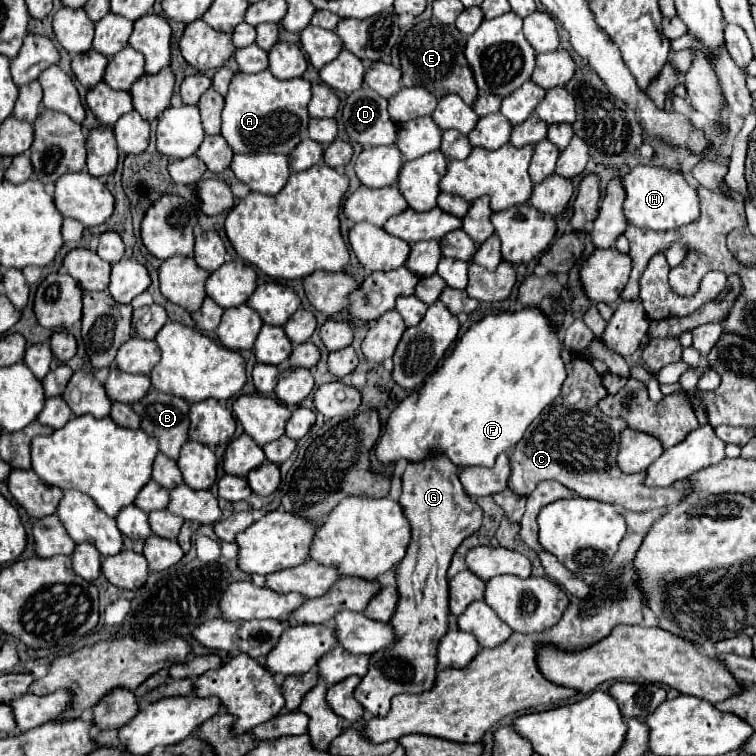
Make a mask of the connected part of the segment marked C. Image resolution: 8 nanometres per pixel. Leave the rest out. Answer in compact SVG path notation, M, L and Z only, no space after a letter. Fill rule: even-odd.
M562 354L562 358L568 370L564 390L556 398L556 404L548 406L528 426L520 444L514 446L514 464L512 464L512 476L508 480L508 488L512 492L528 496L540 482L558 480L578 496L612 502L616 506L634 512L672 506L684 500L690 492L686 480L678 480L670 486L656 488L644 484L646 472L624 474L620 470L618 448L620 448L620 434L626 428L626 424L620 418L604 416L596 408L598 400L602 400L608 394L606 388L602 386L602 376L594 370L594 366L588 360L580 356Z

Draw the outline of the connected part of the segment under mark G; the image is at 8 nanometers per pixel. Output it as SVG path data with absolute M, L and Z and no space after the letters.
M430 456L420 462L410 462L406 466L406 472L402 476L402 496L400 504L406 512L406 518L412 526L412 540L408 544L404 560L400 560L396 570L398 580L398 592L400 592L400 604L396 610L396 616L392 616L390 624L396 628L396 642L388 646L386 650L380 650L372 654L372 664L368 668L368 674L362 678L362 682L354 690L354 698L364 706L366 712L370 712L376 718L382 718L390 710L390 700L396 694L422 694L428 692L428 688L436 682L436 666L438 666L438 644L440 638L448 632L448 566L456 552L456 548L462 544L464 538L472 536L480 524L482 524L482 508L464 492L464 486L458 478L458 468L448 460L448 456Z

